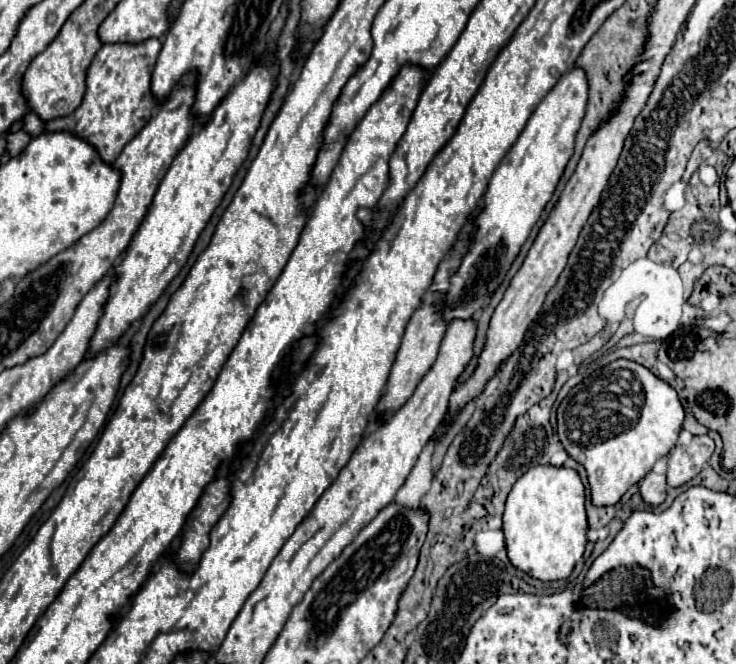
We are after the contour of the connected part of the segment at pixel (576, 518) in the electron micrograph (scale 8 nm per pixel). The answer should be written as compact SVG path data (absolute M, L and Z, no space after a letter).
M554 465L528 469L508 495L502 531L506 535L508 559L514 567L540 581L566 579L582 559L588 543L586 489L580 475L574 469Z

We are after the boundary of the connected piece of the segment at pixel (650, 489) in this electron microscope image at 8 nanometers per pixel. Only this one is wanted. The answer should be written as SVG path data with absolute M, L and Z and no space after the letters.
M652 471L640 481L640 495L648 505L660 505L666 499L666 491L666 475L658 475Z

